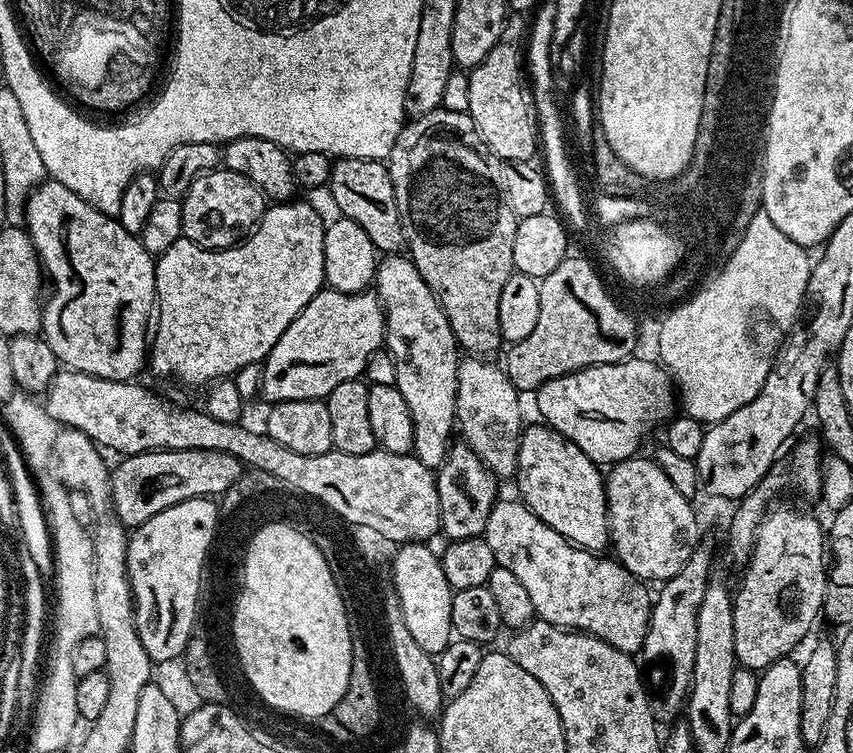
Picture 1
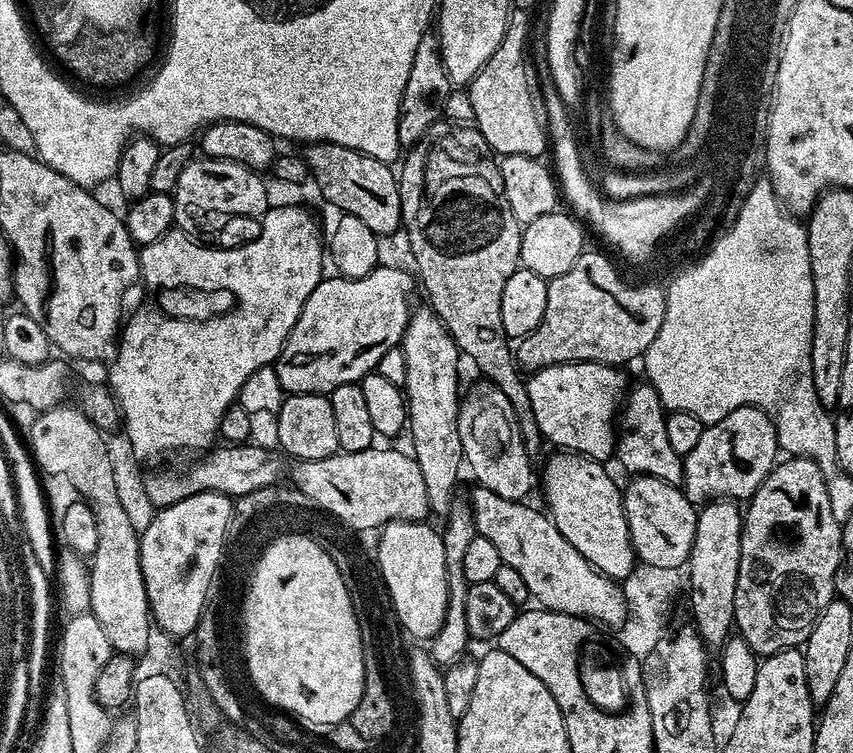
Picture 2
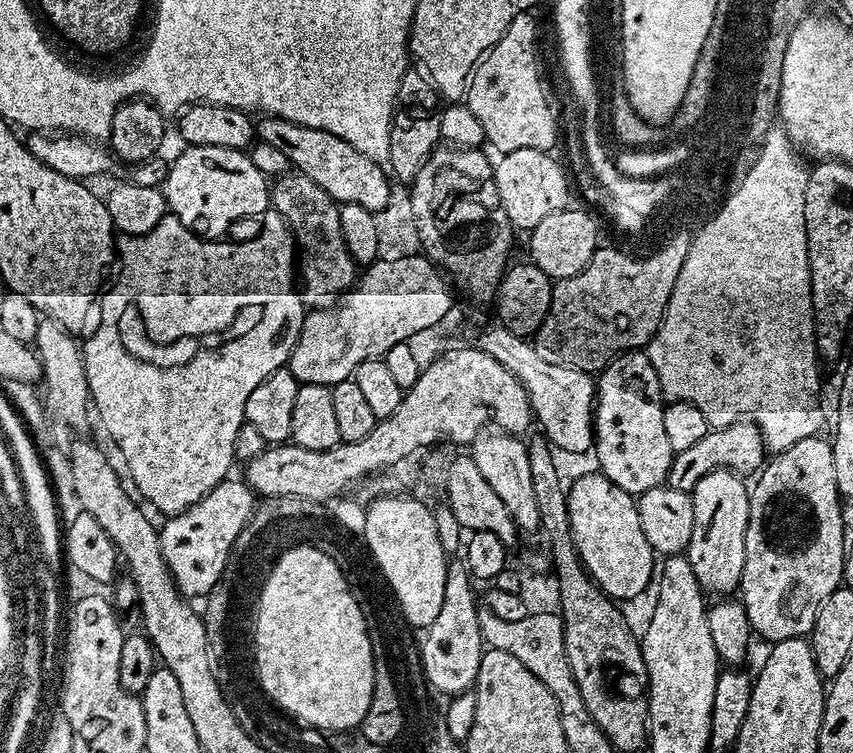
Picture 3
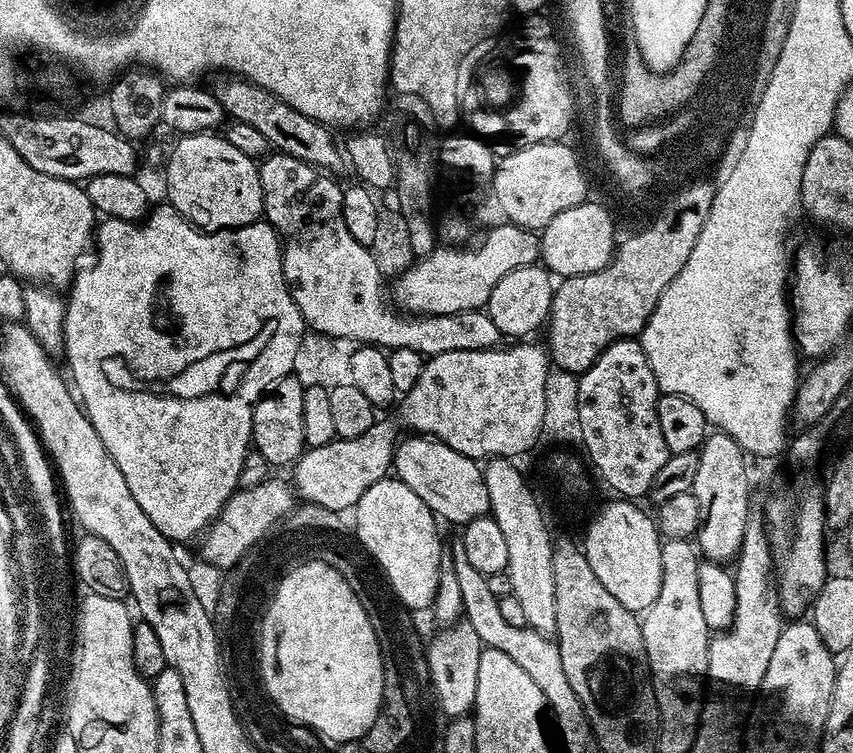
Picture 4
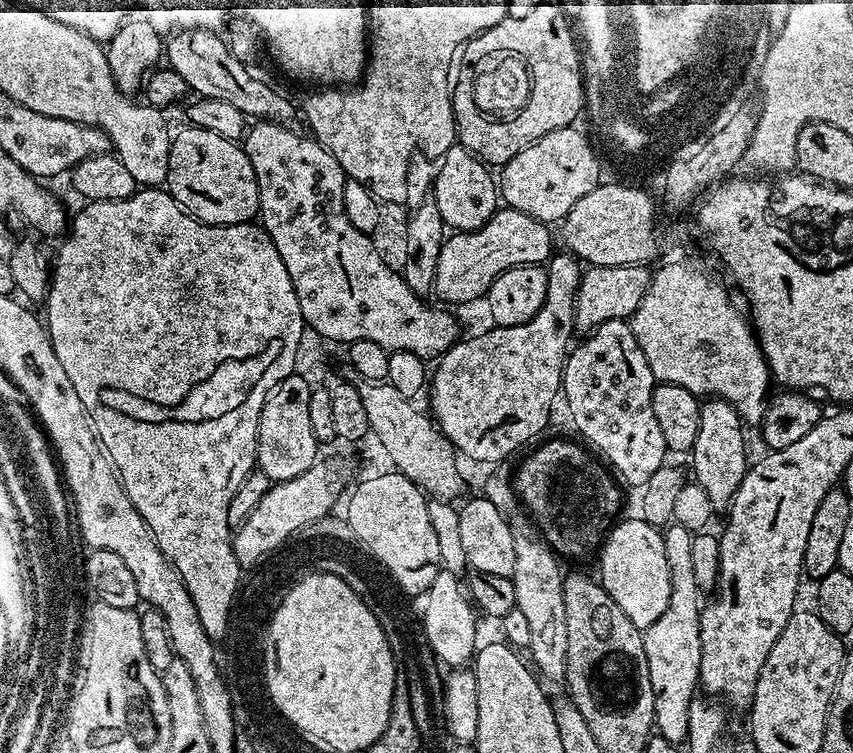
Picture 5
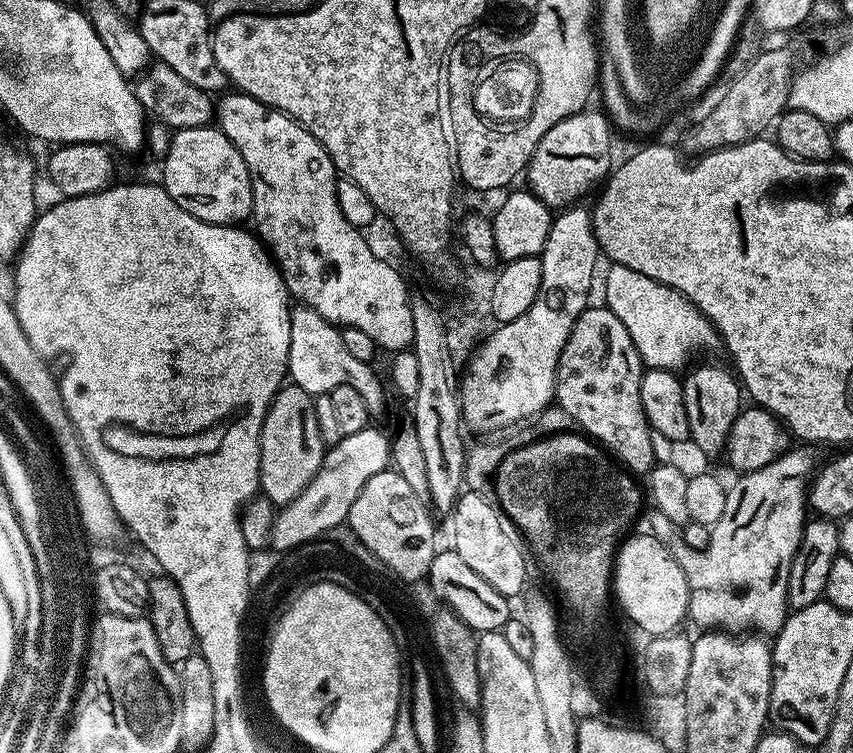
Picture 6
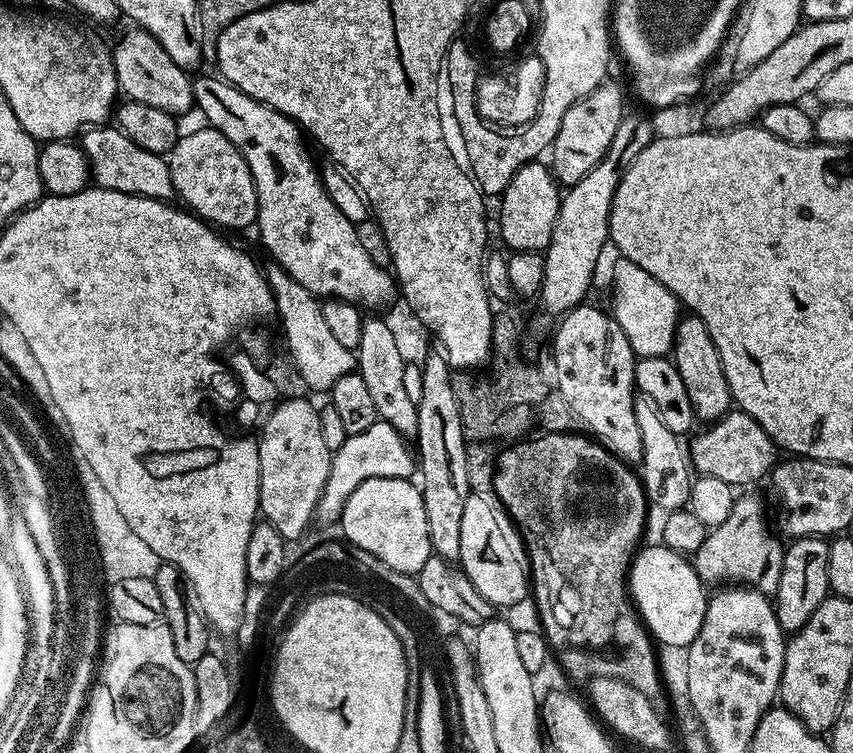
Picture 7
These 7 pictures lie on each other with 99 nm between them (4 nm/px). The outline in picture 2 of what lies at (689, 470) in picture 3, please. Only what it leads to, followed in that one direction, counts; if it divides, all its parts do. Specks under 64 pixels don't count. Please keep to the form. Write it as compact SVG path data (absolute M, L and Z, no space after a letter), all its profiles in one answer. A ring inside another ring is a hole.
M754 406L730 410L726 418L705 427L702 439L683 458L682 491L692 504L703 505L706 498L750 498L778 463L773 417L765 409Z

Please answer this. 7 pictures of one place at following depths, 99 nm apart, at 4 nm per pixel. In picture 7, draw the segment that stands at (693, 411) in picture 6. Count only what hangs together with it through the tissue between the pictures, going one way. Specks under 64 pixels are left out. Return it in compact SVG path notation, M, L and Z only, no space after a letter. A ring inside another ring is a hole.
M691 314L681 315L676 324L674 363L678 374L682 374L682 382L686 382L686 394L690 398L690 406L697 421L711 422L722 419L733 407L732 395L726 382L726 374L722 370L722 358L718 358L718 350L702 318Z

